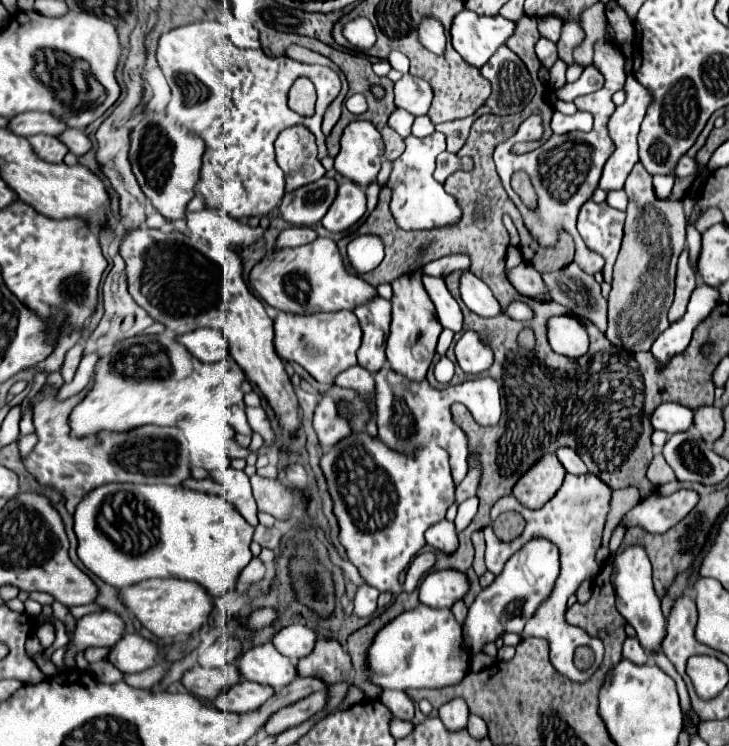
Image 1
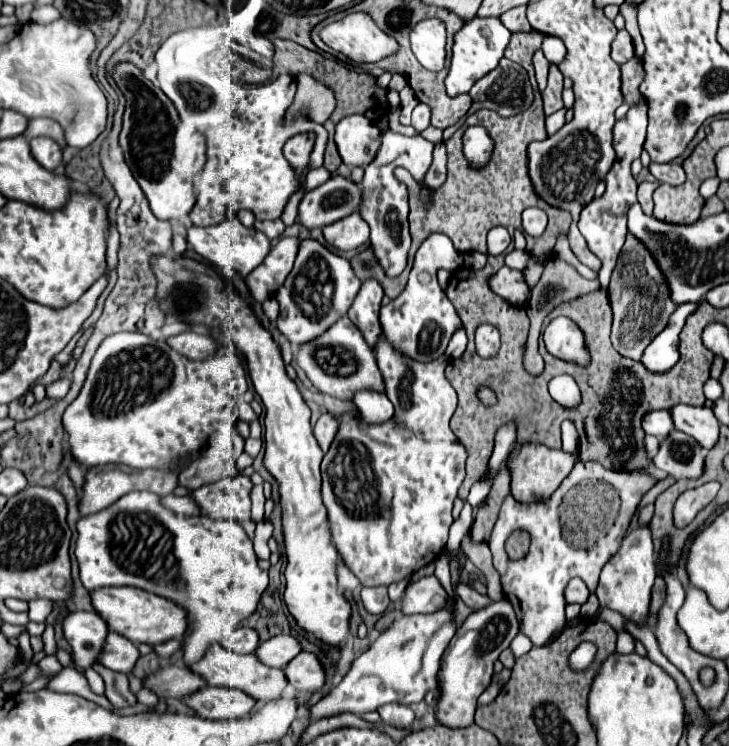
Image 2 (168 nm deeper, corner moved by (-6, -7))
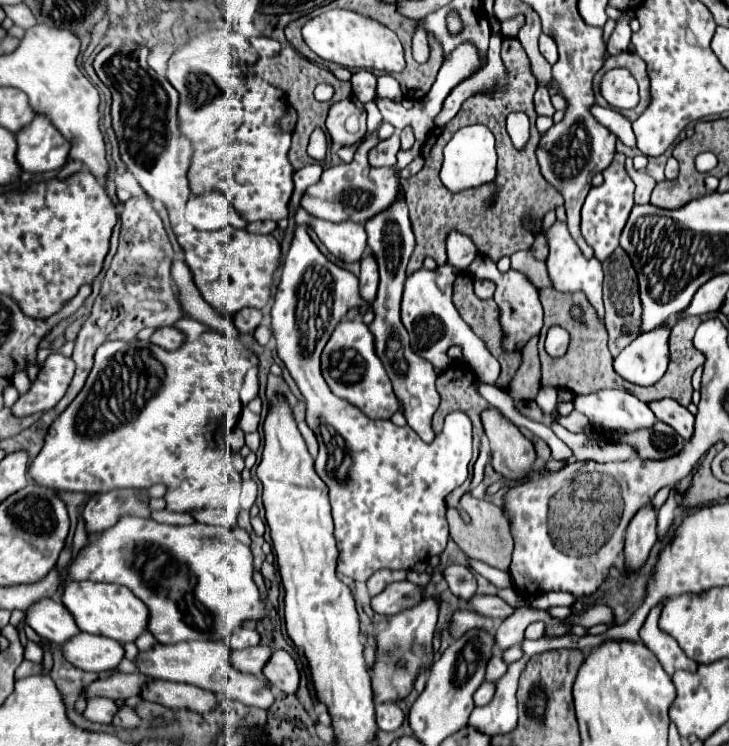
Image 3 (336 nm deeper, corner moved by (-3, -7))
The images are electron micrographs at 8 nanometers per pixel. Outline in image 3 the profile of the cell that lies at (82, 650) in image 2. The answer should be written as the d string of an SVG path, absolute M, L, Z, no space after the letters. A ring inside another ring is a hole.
M41 599L35 605L27 607L25 625L57 645L63 645L67 639L79 633L75 621L71 619L71 613L63 607L63 603L53 599Z

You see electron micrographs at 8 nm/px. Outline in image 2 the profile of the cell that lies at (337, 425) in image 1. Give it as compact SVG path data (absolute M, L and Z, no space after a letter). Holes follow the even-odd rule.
M324 413L318 423L314 425L314 437L320 443L320 449L326 453L330 443L334 441L334 435L338 433L338 419L332 413Z

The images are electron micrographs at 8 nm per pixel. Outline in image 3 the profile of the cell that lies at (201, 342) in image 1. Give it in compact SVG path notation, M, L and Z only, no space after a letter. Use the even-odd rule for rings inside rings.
M159 327L151 335L151 343L165 347L165 349L177 349L183 341L185 341L185 335L175 327Z

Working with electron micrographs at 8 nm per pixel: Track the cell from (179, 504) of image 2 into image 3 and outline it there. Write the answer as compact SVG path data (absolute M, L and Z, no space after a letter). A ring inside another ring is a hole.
M153 511L151 519L155 519L157 523L167 523L167 525L191 525L195 523L195 519L189 513L171 513L171 511Z

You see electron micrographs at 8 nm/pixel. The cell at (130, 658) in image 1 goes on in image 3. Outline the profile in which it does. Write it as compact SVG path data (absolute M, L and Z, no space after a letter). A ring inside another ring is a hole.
M75 635L63 647L63 657L73 663L73 667L83 671L111 671L119 665L125 651L121 643L103 639L101 635Z

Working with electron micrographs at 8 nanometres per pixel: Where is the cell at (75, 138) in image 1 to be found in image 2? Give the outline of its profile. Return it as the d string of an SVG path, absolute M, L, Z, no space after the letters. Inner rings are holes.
M32 119L30 125L28 125L28 129L26 129L26 133L24 133L24 137L28 137L28 139L32 139L32 137L50 137L62 149L68 147L68 143L64 139L62 127L58 123L54 123L52 119Z

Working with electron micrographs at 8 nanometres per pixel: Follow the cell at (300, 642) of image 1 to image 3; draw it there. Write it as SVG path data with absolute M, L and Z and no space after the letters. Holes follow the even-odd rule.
M255 645L255 647L247 647L243 651L231 649L231 665L237 671L243 671L249 675L257 675L265 667L269 657L271 657L271 647L267 647L267 645Z

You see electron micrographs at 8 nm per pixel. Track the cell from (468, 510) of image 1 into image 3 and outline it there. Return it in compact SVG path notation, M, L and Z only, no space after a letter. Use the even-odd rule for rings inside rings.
M541 387L539 389L539 407L545 411L545 413L551 413L555 403L557 403L557 389L555 387Z

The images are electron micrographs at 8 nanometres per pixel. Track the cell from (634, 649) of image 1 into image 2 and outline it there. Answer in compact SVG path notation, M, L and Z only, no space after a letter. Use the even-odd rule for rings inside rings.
M620 631L618 633L618 653L632 653L634 651L634 643L636 643L636 639L630 635L630 633L626 633L626 631Z

